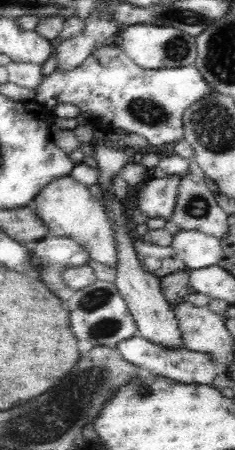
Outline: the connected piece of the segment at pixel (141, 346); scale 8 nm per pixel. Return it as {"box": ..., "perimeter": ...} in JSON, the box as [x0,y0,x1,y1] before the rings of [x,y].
{"box":[117,334,219,385],"perimeter":[[[138,334],[127,340],[121,340],[117,344],[117,348],[127,362],[131,362],[136,367],[145,367],[153,374],[163,376],[175,382],[183,384],[195,384],[198,382],[199,384],[213,385],[215,377],[219,374],[216,364],[203,352],[193,352],[184,346],[178,349],[163,347],[161,344],[147,340]]]}

